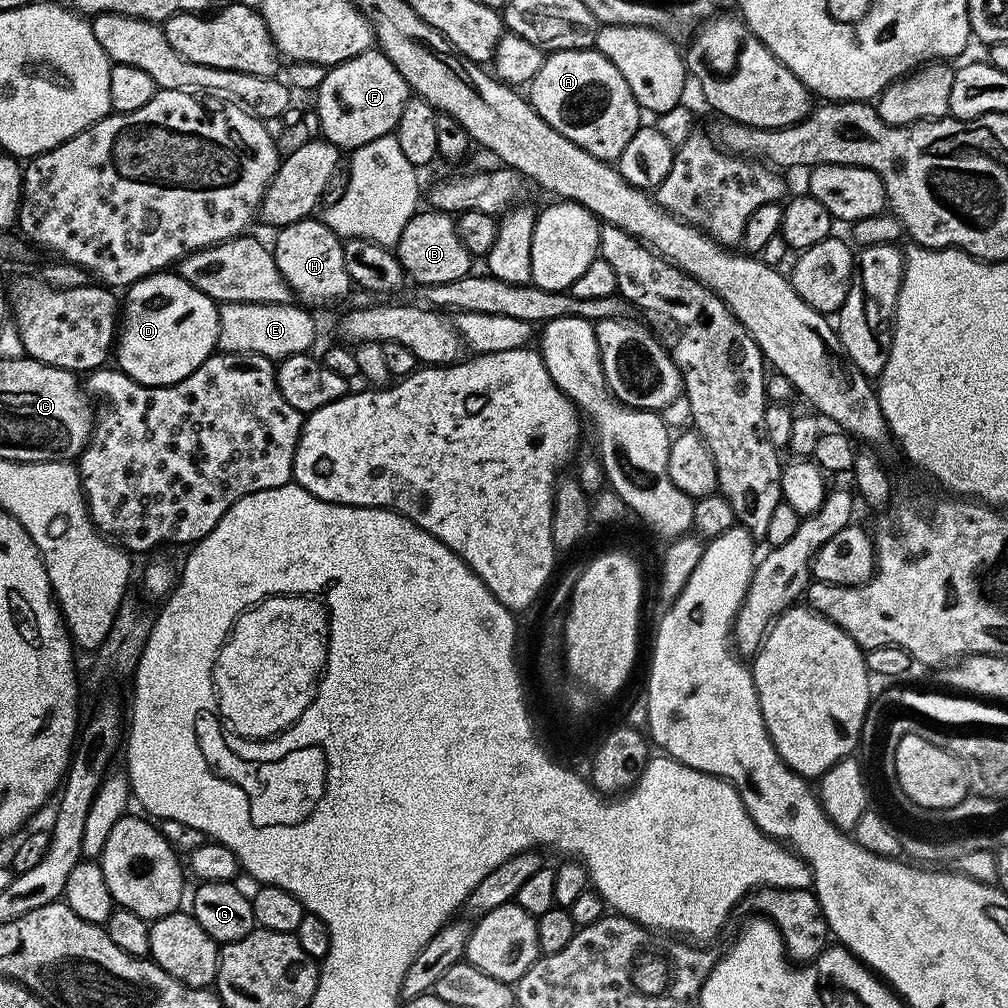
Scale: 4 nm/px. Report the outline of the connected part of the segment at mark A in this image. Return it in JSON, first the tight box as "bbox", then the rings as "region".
{"bbox":[528,47,642,161],"region":[[[595,47],[547,53],[528,90],[532,108],[551,128],[599,160],[619,161],[622,150],[642,126],[642,109],[626,86],[626,78]]]}

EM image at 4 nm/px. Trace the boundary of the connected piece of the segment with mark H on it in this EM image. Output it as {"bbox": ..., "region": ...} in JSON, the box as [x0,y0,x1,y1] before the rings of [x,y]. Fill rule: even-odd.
{"bbox":[274,218,353,306],"region":[[[305,218],[293,224],[286,224],[275,233],[274,255],[277,268],[292,289],[297,301],[308,306],[332,304],[335,300],[342,299],[344,295],[347,297],[353,283],[350,274],[346,274],[341,237],[337,236],[323,219],[312,219]]]}

